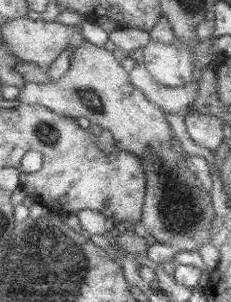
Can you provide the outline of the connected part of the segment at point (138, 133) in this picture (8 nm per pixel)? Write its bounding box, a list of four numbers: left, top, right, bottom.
[16,39,215,252]

